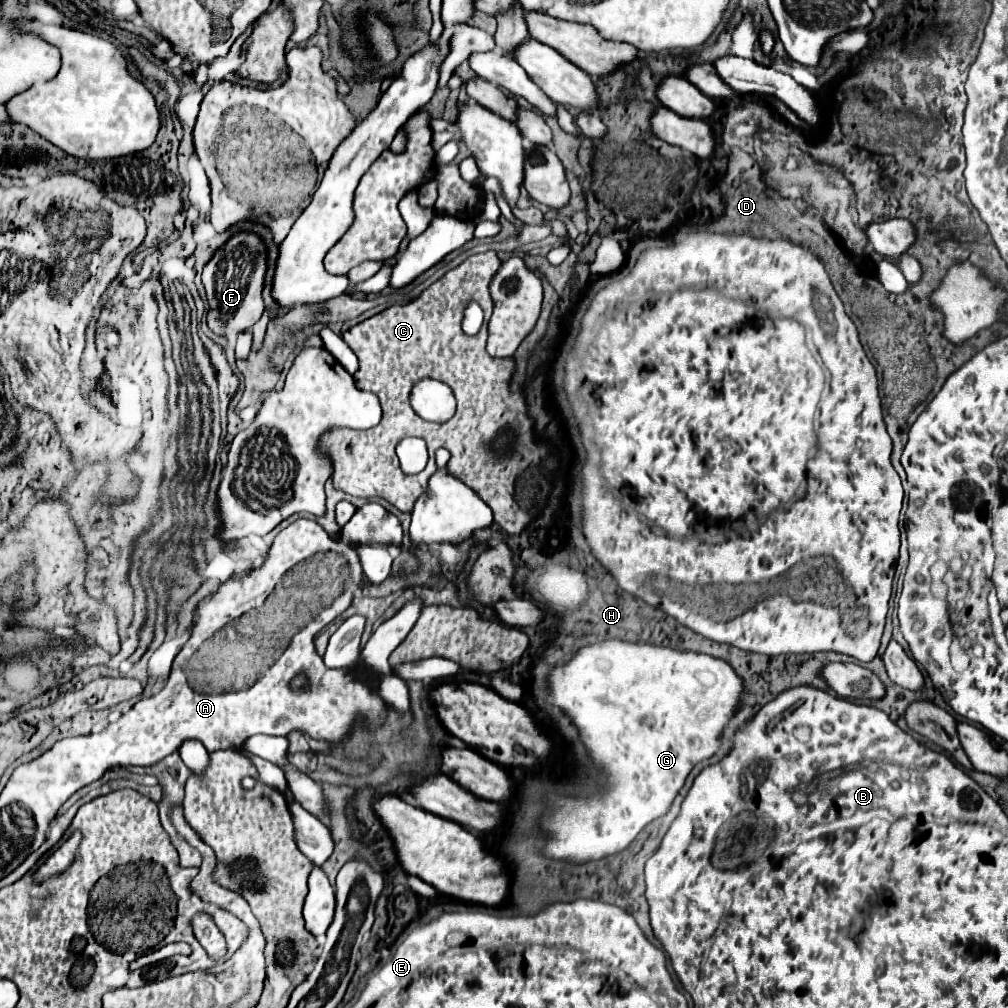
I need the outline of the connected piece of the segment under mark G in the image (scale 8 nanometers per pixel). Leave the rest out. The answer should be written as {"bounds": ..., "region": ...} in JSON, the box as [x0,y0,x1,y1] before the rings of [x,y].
{"bounds":[542,639,742,863],"region":[[[608,639],[582,647],[566,665],[550,671],[550,691],[552,703],[566,711],[580,729],[582,741],[590,749],[594,763],[602,765],[608,773],[610,789],[604,797],[552,797],[552,813],[542,823],[550,837],[550,843],[544,845],[548,857],[586,863],[622,851],[640,829],[670,809],[670,803],[682,789],[692,767],[716,753],[720,731],[738,705],[742,681],[726,661],[704,653]]]}

